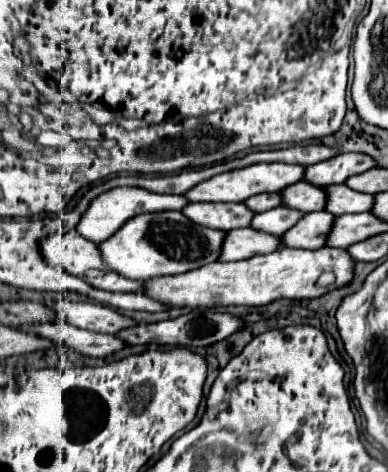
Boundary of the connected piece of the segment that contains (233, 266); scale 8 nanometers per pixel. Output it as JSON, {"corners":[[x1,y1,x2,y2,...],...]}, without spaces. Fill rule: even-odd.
{"corners":[[279,248,265,256,255,256,241,262,213,262,211,266,201,266,187,274,177,274,175,278,153,278,147,282,143,294,159,298,161,302,173,304,177,308,221,308,221,306,263,306,279,298,303,300,317,298,335,288,343,288,353,280,355,260,343,248,319,248,319,250,299,250,299,248],[325,272,335,274,333,286,319,286,319,278]]}

